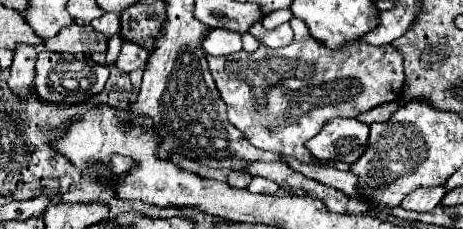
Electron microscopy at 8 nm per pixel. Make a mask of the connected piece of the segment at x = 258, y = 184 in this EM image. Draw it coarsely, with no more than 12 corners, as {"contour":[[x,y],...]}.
{"contour":[[253,176],[247,190],[253,194],[275,194],[279,186]]}

